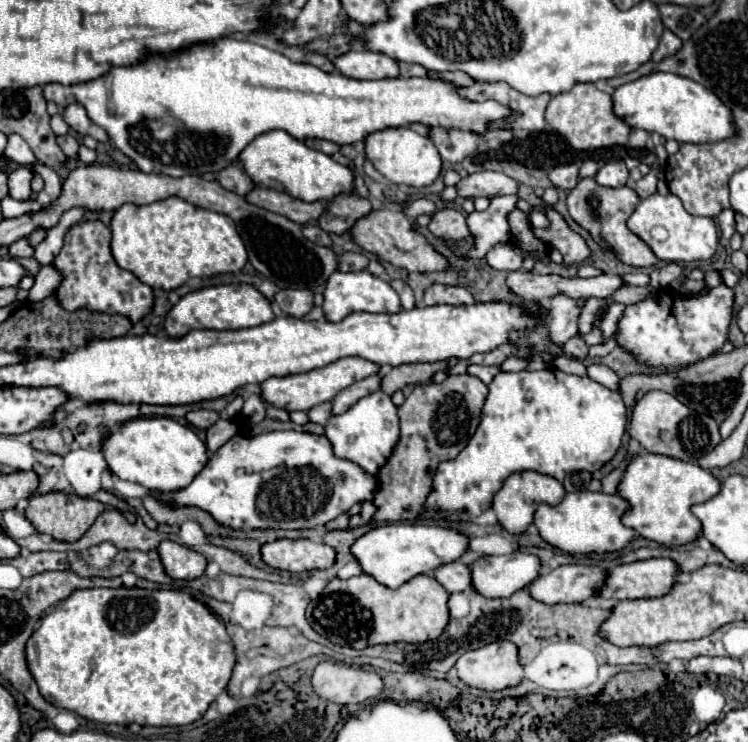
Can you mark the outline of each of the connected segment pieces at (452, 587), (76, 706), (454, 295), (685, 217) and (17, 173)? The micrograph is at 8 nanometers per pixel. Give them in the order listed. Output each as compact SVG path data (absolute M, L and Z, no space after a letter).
M462 562L442 564L440 568L436 568L436 572L432 576L436 578L438 584L444 586L446 592L464 592L472 586L470 568L464 566Z
M122 586L122 588L78 589L70 596L66 596L56 608L52 608L48 614L40 618L40 628L28 638L26 644L26 662L44 700L48 700L52 706L76 712L86 720L102 722L102 724L122 724L122 726L130 722L144 724L144 726L182 726L202 718L208 706L216 700L216 696L226 690L236 658L224 622L218 616L214 616L202 602L194 600L190 594L178 590L140 590L140 588Z
M434 284L426 290L424 302L426 302L426 306L436 306L436 304L474 304L476 300L464 288Z
M658 192L644 198L628 220L628 228L640 236L656 254L656 258L666 262L692 262L710 260L718 248L718 230L712 218L692 216L684 210L678 196L660 196Z
M20 166L10 172L8 176L8 186L10 186L10 196L16 200L28 200L30 196L30 180L34 176L34 170L28 166Z

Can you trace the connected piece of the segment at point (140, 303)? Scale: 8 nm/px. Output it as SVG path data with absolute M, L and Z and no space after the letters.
M86 220L74 224L66 236L60 254L52 262L54 268L62 272L62 282L54 292L58 304L68 310L92 310L104 314L120 314L128 316L130 322L142 320L152 312L154 292L148 284L140 282L132 272L122 270L110 252L110 228L100 220Z

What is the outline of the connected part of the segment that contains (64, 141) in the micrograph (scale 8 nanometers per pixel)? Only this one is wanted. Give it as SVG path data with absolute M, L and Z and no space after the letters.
M70 134L58 136L56 142L58 142L58 146L62 148L62 152L66 154L66 158L76 158L76 156L78 156L78 142L76 142L76 138L72 138Z

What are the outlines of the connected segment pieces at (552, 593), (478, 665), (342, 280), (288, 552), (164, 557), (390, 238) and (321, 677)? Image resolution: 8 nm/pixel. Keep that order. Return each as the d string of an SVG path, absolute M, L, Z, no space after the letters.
M558 566L554 570L544 570L536 580L532 580L528 592L542 604L584 602L598 594L604 578L606 570L598 566Z
M506 640L462 654L454 668L464 684L486 692L500 692L518 686L524 678L518 646Z
M360 270L360 272L334 272L328 282L326 282L326 290L324 290L324 314L328 322L340 322L344 316L352 314L352 312L388 312L388 314L396 314L402 310L400 306L400 298L398 294L392 290L392 286L384 280L380 280L378 276L370 274L368 270Z
M276 540L262 544L260 548L262 562L276 570L288 572L306 572L330 568L336 560L336 554L326 544L316 544L312 540Z
M162 540L158 546L158 554L170 578L194 580L200 578L206 570L206 558L200 552L172 540Z
M374 208L368 216L362 216L360 220L356 220L348 234L352 242L364 248L366 252L376 254L380 260L406 268L410 272L438 272L448 268L448 260L442 254L438 254L422 234L418 234L412 228L410 218L404 216L400 210Z
M320 662L312 674L314 692L336 704L360 704L382 692L384 684L376 672L358 670L340 662Z

